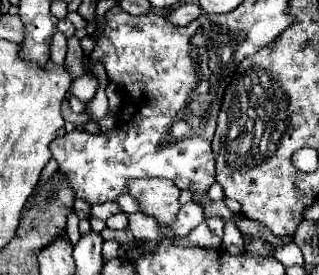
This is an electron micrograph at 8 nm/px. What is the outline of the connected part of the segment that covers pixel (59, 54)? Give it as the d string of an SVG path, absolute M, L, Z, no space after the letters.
M56 32L54 38L52 38L52 46L50 46L50 54L52 54L52 62L56 66L62 66L64 64L64 58L66 58L66 36L62 32Z

